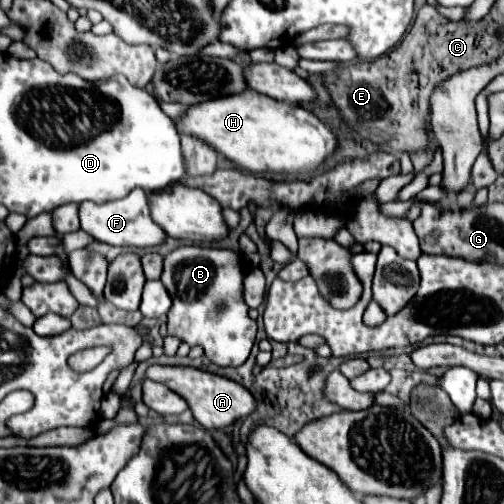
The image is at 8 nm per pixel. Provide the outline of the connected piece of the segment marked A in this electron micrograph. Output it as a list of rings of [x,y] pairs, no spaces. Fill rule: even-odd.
[[[151,364],[147,368],[147,378],[165,384],[173,392],[177,392],[181,398],[185,398],[193,418],[207,430],[225,428],[225,426],[233,424],[237,418],[245,418],[255,410],[255,398],[251,396],[251,392],[245,386],[241,386],[225,376],[217,376],[217,374],[205,372],[205,370],[199,370],[193,366]]]

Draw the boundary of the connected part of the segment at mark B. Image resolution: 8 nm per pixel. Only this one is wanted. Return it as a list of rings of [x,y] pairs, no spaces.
[[[183,246],[169,252],[165,256],[163,274],[161,274],[161,282],[165,284],[173,300],[173,306],[167,312],[167,332],[171,336],[179,336],[189,346],[195,346],[195,344],[203,346],[205,356],[217,366],[241,366],[253,348],[255,332],[257,332],[257,324],[247,316],[249,306],[243,300],[243,278],[249,274],[249,270],[251,270],[249,262],[243,260],[243,256],[239,256],[237,252],[227,248],[197,248],[197,250],[191,248],[189,250],[189,246]]]

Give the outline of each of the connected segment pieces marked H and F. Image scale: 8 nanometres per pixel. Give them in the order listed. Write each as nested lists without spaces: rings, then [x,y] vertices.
[[[255,90],[243,92],[241,96],[221,96],[221,100],[207,100],[205,104],[189,106],[175,122],[179,134],[189,132],[189,136],[199,136],[199,140],[207,140],[211,148],[215,148],[221,156],[233,162],[237,168],[259,174],[259,172],[311,172],[323,164],[327,156],[333,154],[337,146],[335,130],[325,126],[317,116],[299,108],[297,104],[277,102],[265,94],[257,94]]]
[[[135,188],[121,200],[113,200],[105,204],[81,202],[79,204],[79,222],[81,222],[81,228],[89,232],[95,240],[111,244],[111,246],[145,248],[145,246],[157,246],[159,242],[165,240],[165,232],[149,216],[147,196],[141,188]]]

